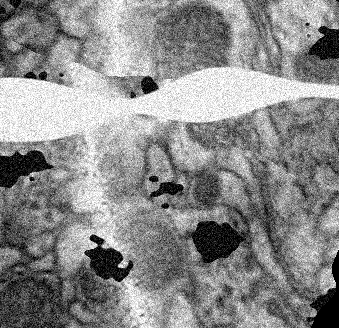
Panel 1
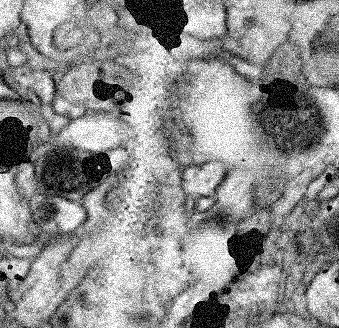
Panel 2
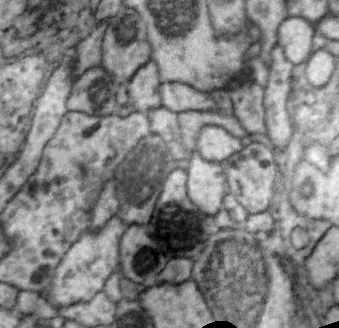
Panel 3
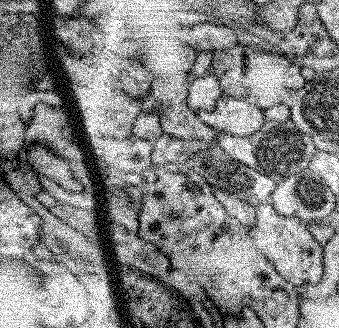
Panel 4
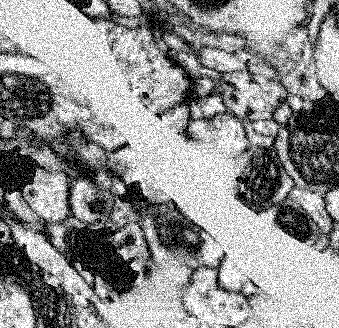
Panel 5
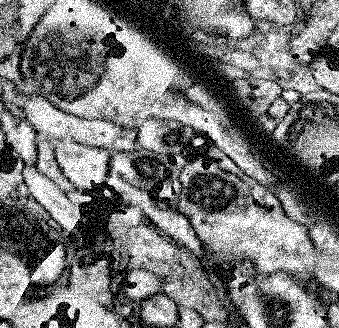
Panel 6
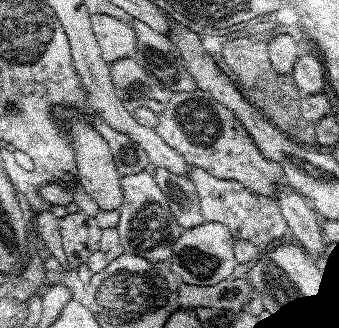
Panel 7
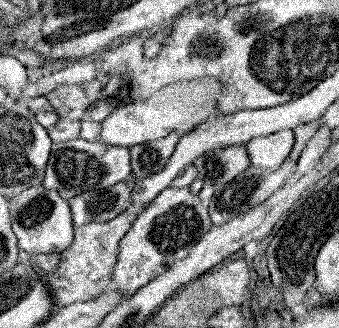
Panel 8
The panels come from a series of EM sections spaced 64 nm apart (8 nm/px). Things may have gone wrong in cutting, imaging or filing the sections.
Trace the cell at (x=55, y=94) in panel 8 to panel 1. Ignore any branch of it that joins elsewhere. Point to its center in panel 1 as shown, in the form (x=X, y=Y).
(x=43, y=210)

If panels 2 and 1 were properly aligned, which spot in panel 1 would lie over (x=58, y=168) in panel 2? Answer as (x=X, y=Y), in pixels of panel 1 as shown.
(x=93, y=283)

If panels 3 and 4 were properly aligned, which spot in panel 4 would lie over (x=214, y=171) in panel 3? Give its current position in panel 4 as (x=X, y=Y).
(x=227, y=107)

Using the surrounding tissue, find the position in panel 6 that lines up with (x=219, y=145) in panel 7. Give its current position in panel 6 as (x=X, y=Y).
(x=240, y=206)

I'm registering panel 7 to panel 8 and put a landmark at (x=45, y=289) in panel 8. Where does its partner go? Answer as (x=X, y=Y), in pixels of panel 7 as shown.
(x=270, y=246)

